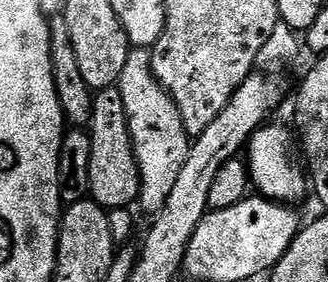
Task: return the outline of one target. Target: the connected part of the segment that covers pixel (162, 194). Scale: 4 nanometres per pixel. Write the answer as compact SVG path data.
M133 47L130 50L117 88L123 97L123 109L127 109L127 125L131 133L135 161L139 165L141 192L137 203L146 211L146 216L152 217L159 209L163 209L179 172L183 170L191 137L183 125L183 117L175 101L155 77L153 56L146 48Z

